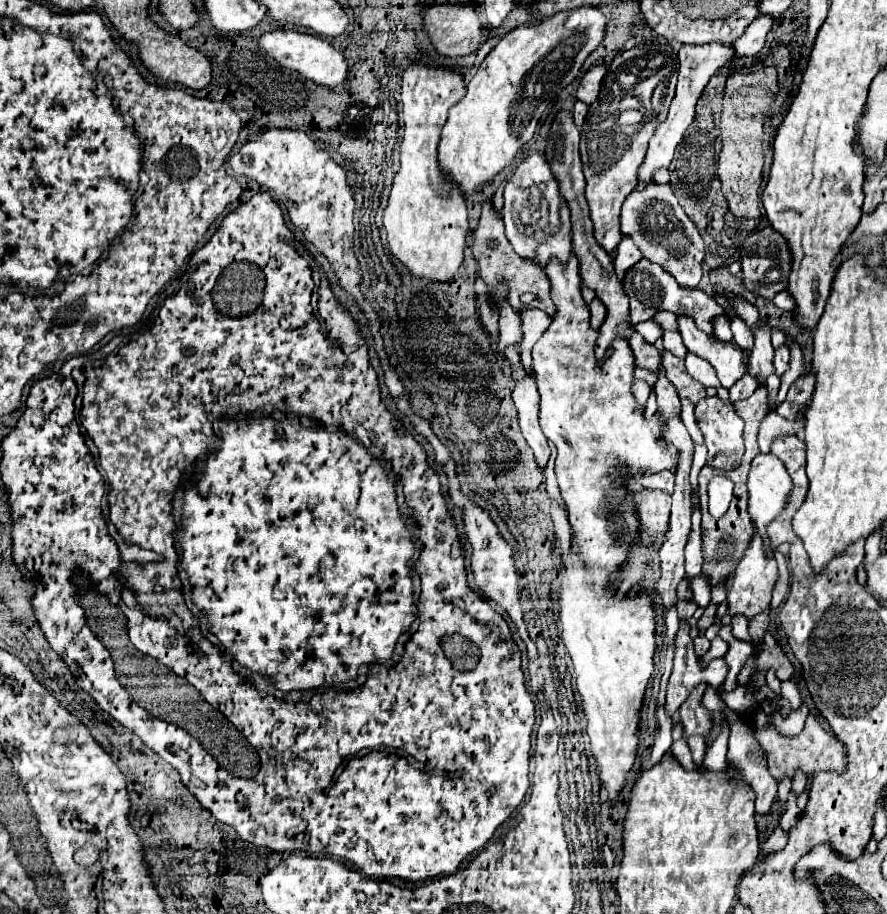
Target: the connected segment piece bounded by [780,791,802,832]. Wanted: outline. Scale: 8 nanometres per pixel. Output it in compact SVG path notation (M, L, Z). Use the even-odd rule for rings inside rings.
M790 791L790 800L786 802L786 812L784 812L782 818L780 818L780 828L782 828L784 832L790 832L792 826L798 824L800 814L802 814L802 812L800 812L800 808L796 806L796 796Z

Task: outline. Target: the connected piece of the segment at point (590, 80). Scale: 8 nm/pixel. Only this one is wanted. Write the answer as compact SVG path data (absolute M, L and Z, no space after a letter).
M604 66L590 68L584 74L584 78L580 80L580 86L576 90L576 100L584 102L584 104L592 104L598 98L598 92L600 92L600 84L602 84L604 74L606 74L606 68Z

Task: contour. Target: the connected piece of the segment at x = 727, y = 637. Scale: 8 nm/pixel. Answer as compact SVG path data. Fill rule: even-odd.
M725 625L719 631L719 636L728 643L729 650L724 656L726 664L728 664L728 674L724 684L720 686L720 692L732 692L738 686L738 674L753 651L750 642L736 639L731 632L731 626Z

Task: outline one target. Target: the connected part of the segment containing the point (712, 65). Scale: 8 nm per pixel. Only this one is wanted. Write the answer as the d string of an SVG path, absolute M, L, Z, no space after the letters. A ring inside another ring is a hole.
M684 44L678 52L678 62L680 62L680 68L678 68L678 86L676 86L676 96L672 100L672 106L670 106L670 112L668 112L668 118L664 120L664 124L660 124L658 132L654 132L652 140L650 140L650 148L648 148L648 154L638 170L638 182L640 184L650 184L654 180L654 172L660 170L660 168L668 168L670 162L672 162L672 156L674 156L674 150L676 146L682 142L682 136L686 132L686 128L690 126L690 122L694 120L694 108L696 108L696 102L698 98L702 96L708 80L712 78L712 74L722 68L730 58L734 56L734 50L726 44Z

